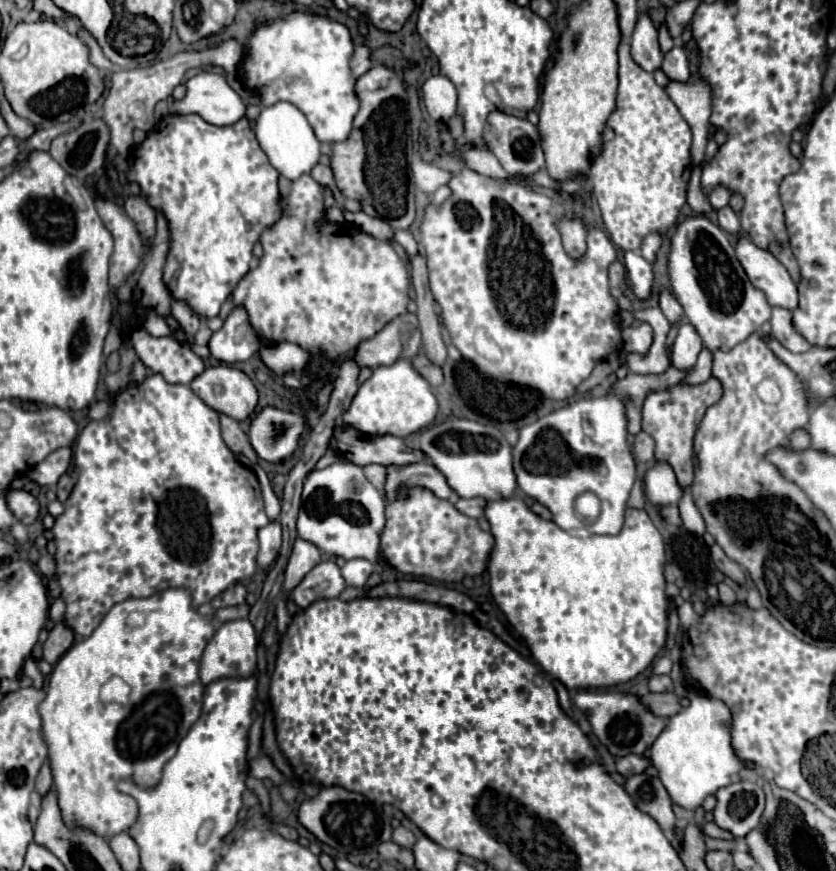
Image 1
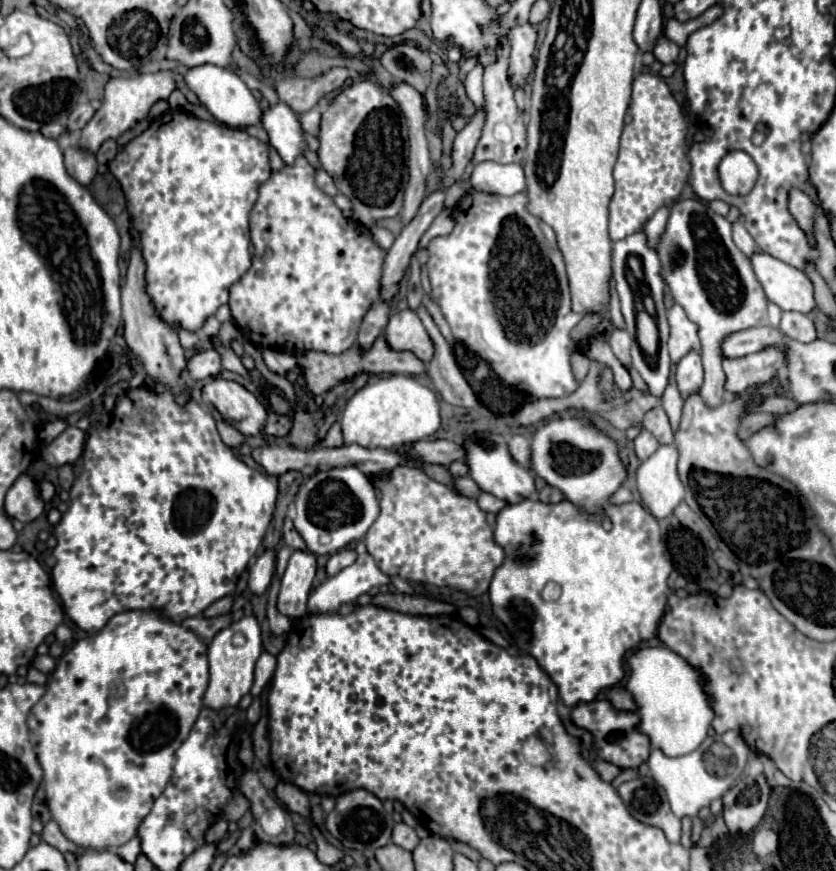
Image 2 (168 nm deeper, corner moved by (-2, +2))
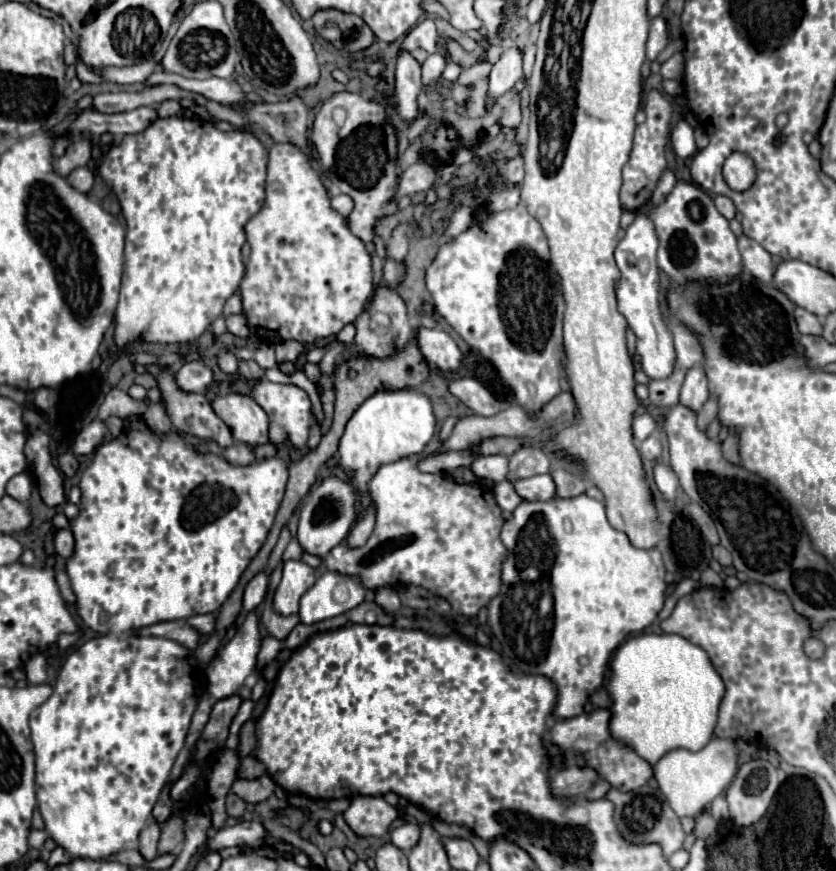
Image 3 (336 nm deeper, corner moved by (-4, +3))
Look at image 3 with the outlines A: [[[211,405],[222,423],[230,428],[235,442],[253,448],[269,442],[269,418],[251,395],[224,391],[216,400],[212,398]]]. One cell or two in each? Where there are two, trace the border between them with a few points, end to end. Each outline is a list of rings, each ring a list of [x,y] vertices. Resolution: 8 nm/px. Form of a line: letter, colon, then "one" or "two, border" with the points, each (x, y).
A: one

